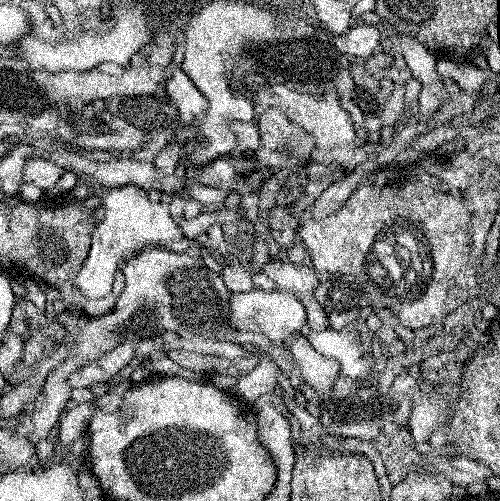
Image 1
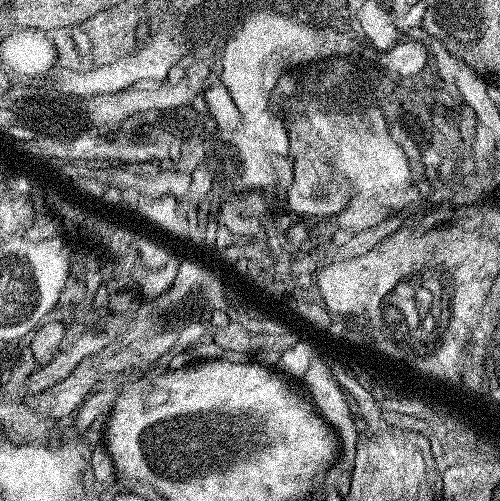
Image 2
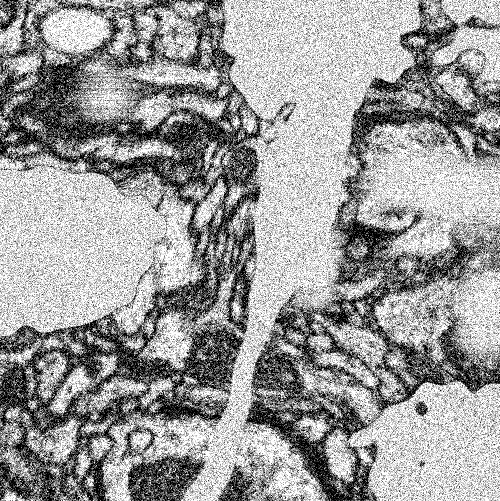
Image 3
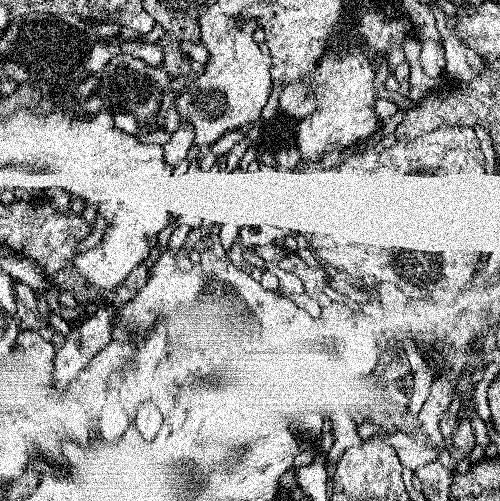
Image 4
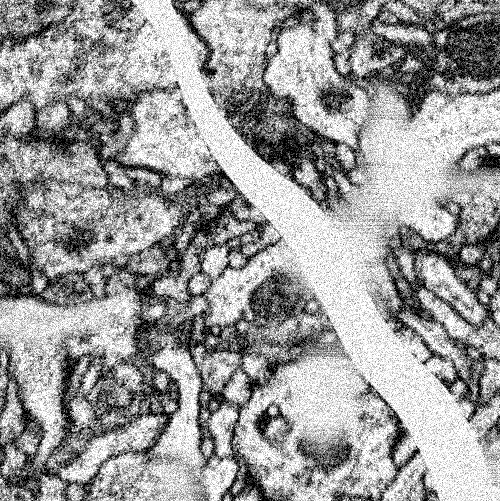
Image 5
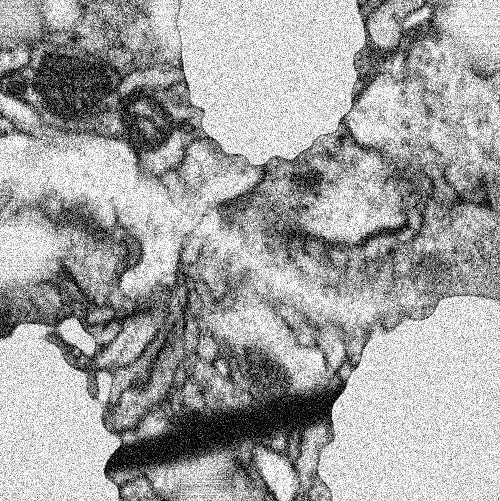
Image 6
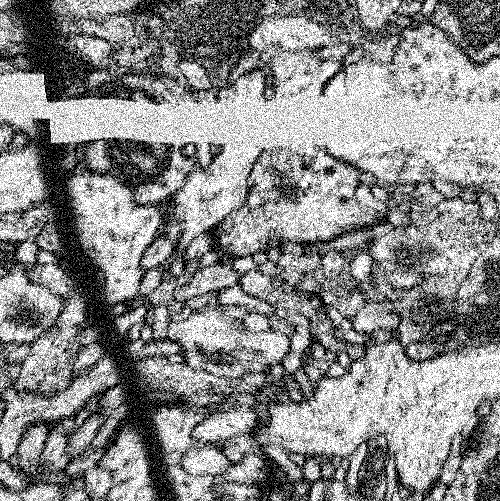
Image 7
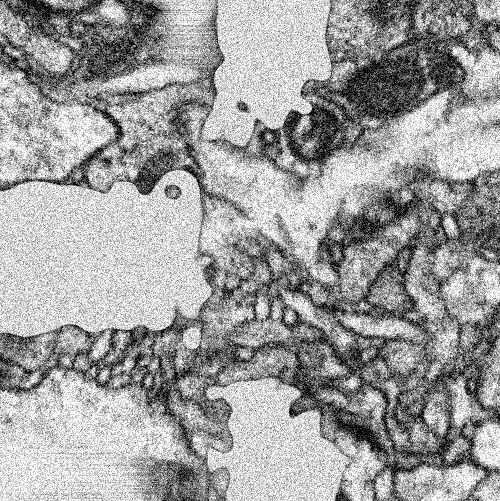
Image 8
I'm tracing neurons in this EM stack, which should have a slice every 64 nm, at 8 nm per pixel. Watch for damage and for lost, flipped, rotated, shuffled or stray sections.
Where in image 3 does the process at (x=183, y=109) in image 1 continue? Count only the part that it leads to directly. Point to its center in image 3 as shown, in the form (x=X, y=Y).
(x=249, y=120)

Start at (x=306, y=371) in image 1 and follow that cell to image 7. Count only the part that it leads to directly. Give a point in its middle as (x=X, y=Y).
(x=218, y=348)

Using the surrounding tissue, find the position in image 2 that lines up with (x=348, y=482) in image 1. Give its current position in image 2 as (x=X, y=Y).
(x=406, y=459)

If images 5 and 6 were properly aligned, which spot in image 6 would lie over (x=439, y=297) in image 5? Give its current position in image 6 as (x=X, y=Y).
(x=128, y=363)

